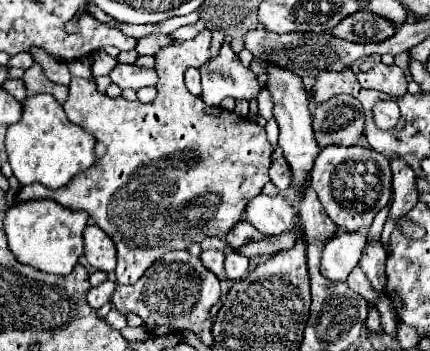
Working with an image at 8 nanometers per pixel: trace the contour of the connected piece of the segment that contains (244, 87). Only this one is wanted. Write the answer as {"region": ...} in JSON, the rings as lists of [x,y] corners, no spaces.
{"region":[[[230,45],[228,51],[220,51],[218,57],[210,59],[204,67],[200,67],[200,73],[202,101],[212,107],[218,107],[224,97],[252,101],[262,89],[256,73],[240,61]]]}

